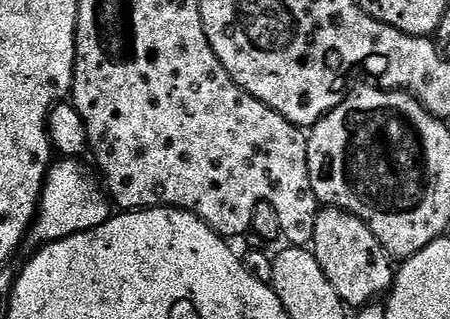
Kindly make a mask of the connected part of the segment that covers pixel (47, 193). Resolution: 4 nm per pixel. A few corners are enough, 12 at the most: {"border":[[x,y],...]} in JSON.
{"border":[[58,160],[40,185],[32,233],[59,241],[105,223],[107,194]]}

